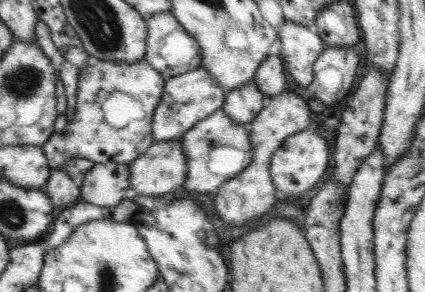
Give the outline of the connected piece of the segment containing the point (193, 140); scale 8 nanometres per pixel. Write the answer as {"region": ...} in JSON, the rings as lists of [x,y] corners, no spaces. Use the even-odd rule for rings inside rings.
{"region":[[[221,108],[194,123],[180,136],[179,141],[187,159],[188,174],[192,168],[196,168],[200,174],[206,174],[206,170],[212,172],[208,168],[210,150],[218,146],[246,148],[246,167],[250,166],[254,155],[248,125],[233,122]]]}

